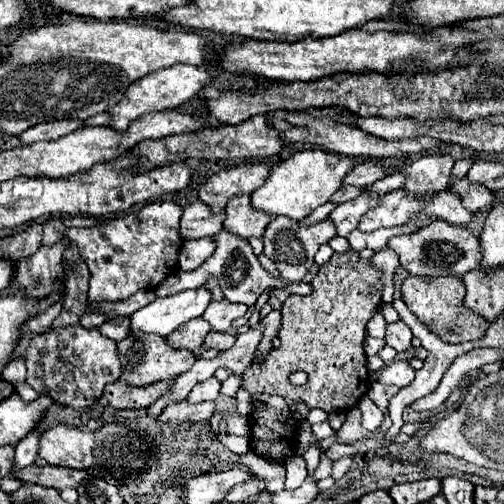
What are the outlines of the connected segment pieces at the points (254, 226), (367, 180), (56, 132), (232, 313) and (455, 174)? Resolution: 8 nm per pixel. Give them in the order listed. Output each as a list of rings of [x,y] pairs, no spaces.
[[[237,196],[229,200],[225,208],[225,222],[223,230],[229,230],[231,234],[249,240],[249,238],[261,238],[267,224],[271,222],[269,216],[263,212],[253,212],[251,196]]]
[[[365,162],[365,164],[357,164],[345,178],[343,178],[343,186],[369,186],[375,180],[381,180],[385,176],[385,170],[381,164],[377,162]]]
[[[53,120],[53,122],[43,122],[43,124],[37,124],[33,128],[27,128],[19,140],[23,144],[33,144],[33,142],[39,142],[39,140],[57,140],[61,136],[67,136],[71,134],[73,130],[77,128],[83,128],[85,122],[83,120]]]
[[[221,300],[221,302],[211,302],[203,312],[203,318],[211,324],[213,330],[227,332],[231,330],[233,320],[245,316],[245,312],[247,312],[245,304],[231,304],[227,300]]]
[[[457,160],[455,166],[453,166],[453,170],[451,170],[451,182],[463,178],[467,174],[467,170],[471,168],[471,164],[473,164],[473,160]]]

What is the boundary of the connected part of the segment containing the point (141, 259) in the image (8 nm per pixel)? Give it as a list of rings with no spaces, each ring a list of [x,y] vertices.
[[[153,202],[143,206],[134,213],[129,213],[121,218],[111,218],[99,226],[91,226],[91,228],[69,228],[65,232],[67,242],[77,244],[81,258],[87,262],[89,272],[91,272],[91,280],[89,280],[89,304],[97,302],[119,302],[125,300],[129,296],[133,296],[139,290],[149,290],[155,288],[155,284],[163,282],[175,268],[177,268],[177,252],[179,246],[183,244],[179,232],[177,232],[177,224],[181,218],[181,208],[173,202]]]

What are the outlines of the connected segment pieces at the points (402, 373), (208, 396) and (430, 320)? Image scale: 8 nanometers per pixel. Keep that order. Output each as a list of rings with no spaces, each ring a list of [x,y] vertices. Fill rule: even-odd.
[[[401,360],[387,364],[379,372],[373,372],[373,380],[381,382],[381,384],[395,384],[399,388],[409,386],[413,382],[413,378],[415,378],[415,370],[411,368],[409,362],[401,362]]]
[[[209,378],[209,380],[197,384],[197,386],[189,392],[187,402],[189,402],[189,404],[199,404],[199,402],[205,402],[205,400],[217,400],[219,390],[221,390],[221,382],[219,382],[217,378]]]
[[[409,276],[403,282],[401,290],[403,290],[403,302],[417,316],[417,320],[421,324],[425,324],[435,336],[439,336],[441,340],[445,340],[449,344],[461,344],[467,340],[477,340],[489,328],[489,324],[485,324],[485,320],[481,320],[481,316],[469,312],[463,306],[465,286],[463,286],[461,278],[453,278],[453,276],[447,276],[447,278]]]

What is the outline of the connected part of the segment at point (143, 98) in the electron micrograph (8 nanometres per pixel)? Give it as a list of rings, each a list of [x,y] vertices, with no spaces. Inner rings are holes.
[[[173,64],[169,68],[147,74],[129,86],[127,96],[121,98],[121,104],[109,108],[109,114],[111,114],[109,126],[115,130],[125,130],[125,128],[129,128],[129,124],[133,120],[141,118],[143,114],[177,108],[177,106],[185,104],[187,100],[191,100],[193,96],[197,96],[207,84],[211,84],[211,80],[213,80],[211,74],[203,66],[191,66],[191,64]]]

